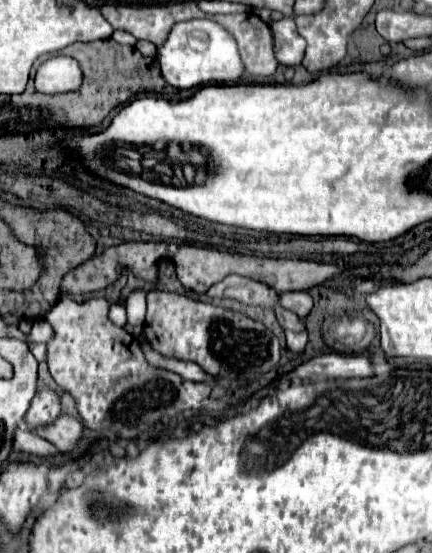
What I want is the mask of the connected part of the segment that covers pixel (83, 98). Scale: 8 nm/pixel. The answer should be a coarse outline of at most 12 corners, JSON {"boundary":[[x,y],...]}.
{"boundary":[[113,38],[63,50],[83,84],[17,104],[49,108],[69,128],[97,126],[139,92],[173,94],[155,58]]}

